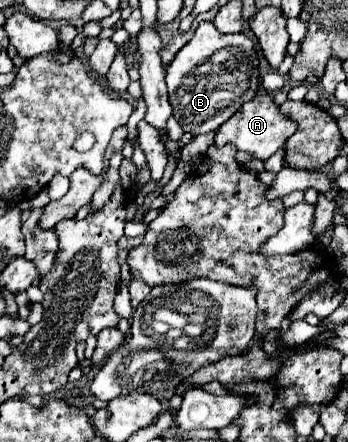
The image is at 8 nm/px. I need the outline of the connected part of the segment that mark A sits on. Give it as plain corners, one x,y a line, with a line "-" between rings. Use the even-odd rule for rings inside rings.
261,91
253,101
247,101
225,125
221,125
221,129
217,129
215,143
217,145
233,143
239,151
247,151
257,159
265,161
285,145
285,141
295,133
295,129
297,129
295,121
281,113
279,105
273,101
273,95
269,91

